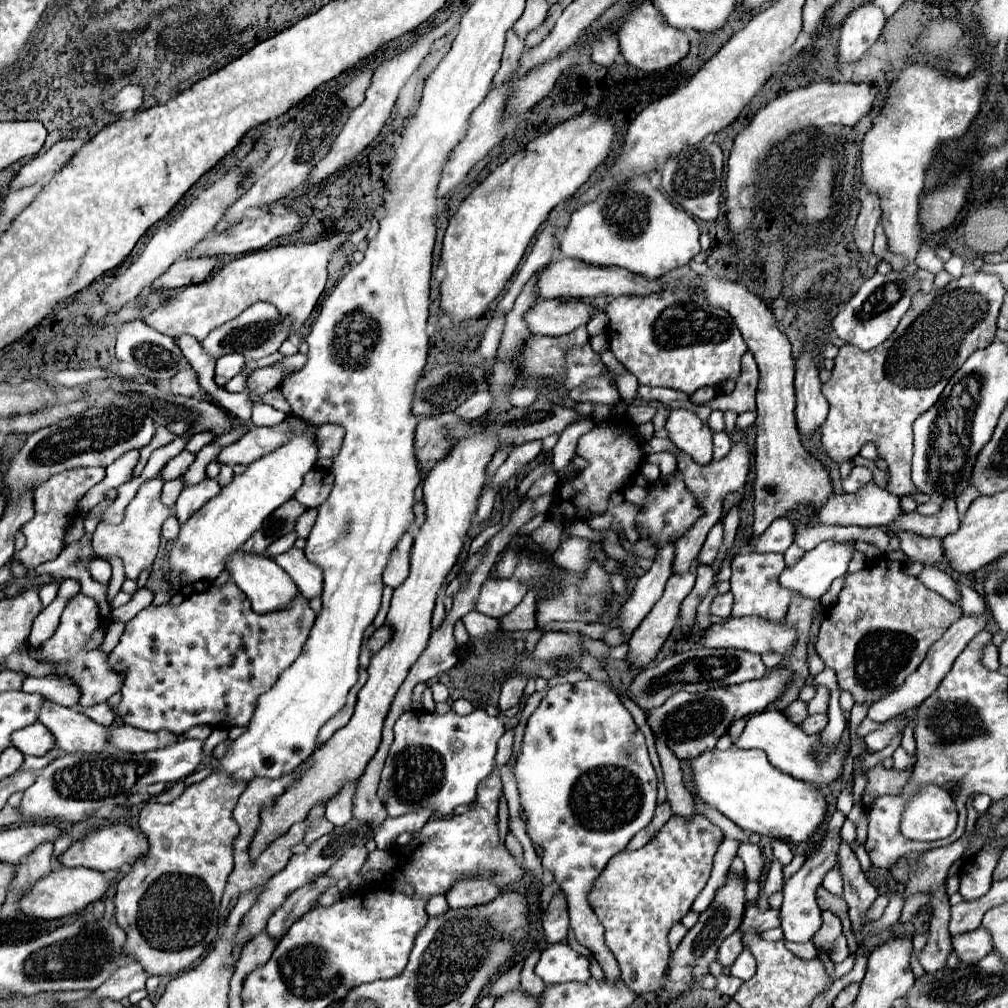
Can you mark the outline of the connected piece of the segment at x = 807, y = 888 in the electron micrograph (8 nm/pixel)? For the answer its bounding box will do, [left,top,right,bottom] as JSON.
[779,832,841,942]

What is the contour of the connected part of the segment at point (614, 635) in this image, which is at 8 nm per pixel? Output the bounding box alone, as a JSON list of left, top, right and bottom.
[601,627,628,646]

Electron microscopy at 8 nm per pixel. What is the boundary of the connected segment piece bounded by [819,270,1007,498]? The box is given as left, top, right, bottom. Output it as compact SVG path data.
M981 270L969 272L963 274L961 278L951 280L941 290L931 290L927 294L921 290L915 292L911 298L911 308L901 318L897 330L881 346L869 352L863 352L851 344L841 346L835 358L831 380L823 384L823 394L829 400L829 414L825 422L819 426L819 434L827 456L837 464L849 462L859 454L859 448L863 448L865 444L873 444L879 452L879 458L883 458L889 464L891 484L887 484L887 490L899 498L919 492L911 482L911 456L913 456L911 426L925 410L929 410L939 400L949 378L963 366L963 362L975 350L987 348L993 342L997 332L995 322L1005 294L1007 288L1001 284L1001 278L997 274L987 274Z

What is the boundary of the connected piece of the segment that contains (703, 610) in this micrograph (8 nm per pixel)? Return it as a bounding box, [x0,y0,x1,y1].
[697,586,717,628]

